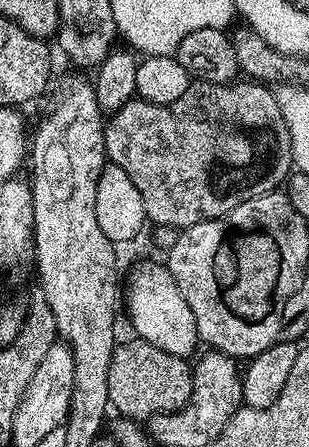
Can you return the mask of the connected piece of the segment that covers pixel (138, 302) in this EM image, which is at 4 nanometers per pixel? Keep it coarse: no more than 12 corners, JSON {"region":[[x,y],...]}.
{"region":[[167,264],[129,275],[139,340],[185,359],[200,336]]}

